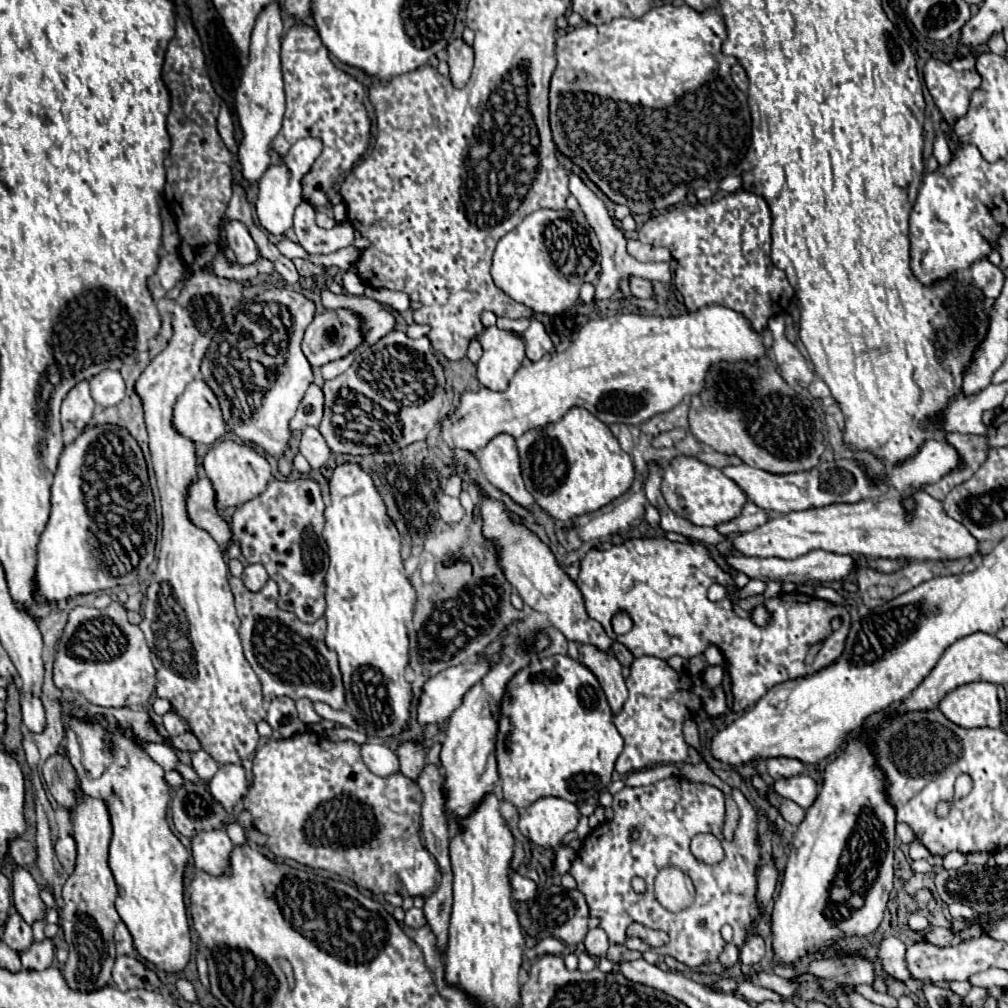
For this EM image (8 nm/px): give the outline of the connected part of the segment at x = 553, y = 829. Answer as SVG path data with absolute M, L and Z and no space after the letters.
M547 796L519 810L519 830L537 846L553 848L559 846L567 832L575 830L579 816L581 814L575 804Z

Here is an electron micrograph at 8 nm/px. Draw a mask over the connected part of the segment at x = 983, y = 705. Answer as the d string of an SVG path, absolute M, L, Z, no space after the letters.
M989 682L959 686L939 702L939 710L945 718L963 728L999 728L1003 722L997 688Z

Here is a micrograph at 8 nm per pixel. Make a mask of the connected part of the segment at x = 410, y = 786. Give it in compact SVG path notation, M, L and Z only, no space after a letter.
M313 732L295 734L295 738L285 740L269 740L259 748L253 758L253 782L243 798L245 810L253 816L253 826L269 836L265 846L273 854L293 858L311 868L335 872L371 894L397 892L401 896L409 896L409 892L399 878L399 872L413 868L415 852L423 848L419 834L421 802L423 794L419 786L403 774L391 778L371 774L359 754L357 742L333 742Z

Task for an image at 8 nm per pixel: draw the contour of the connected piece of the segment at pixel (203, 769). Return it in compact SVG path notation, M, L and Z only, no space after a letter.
M203 750L191 754L191 764L193 764L193 770L197 772L199 780L203 780L203 782L211 780L215 776L217 768L219 768L219 764L207 752L203 752Z

